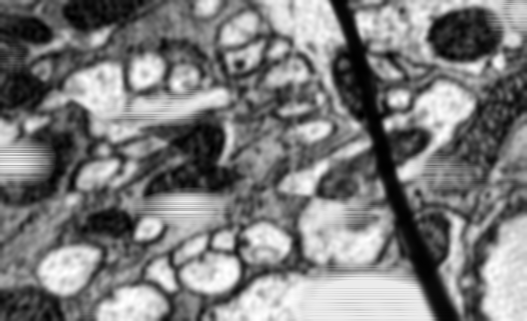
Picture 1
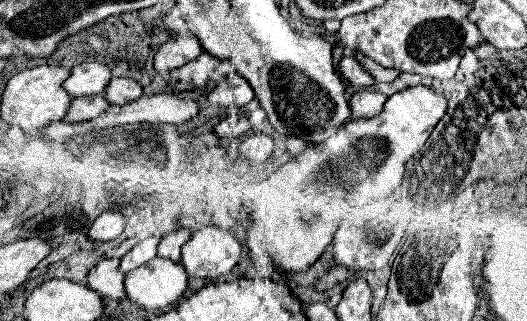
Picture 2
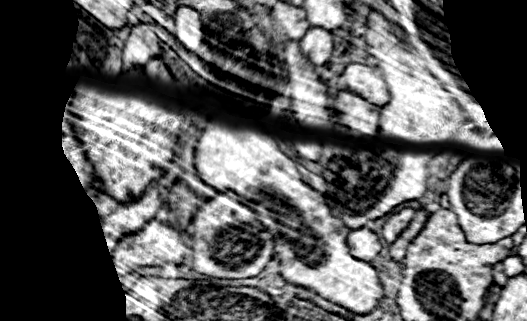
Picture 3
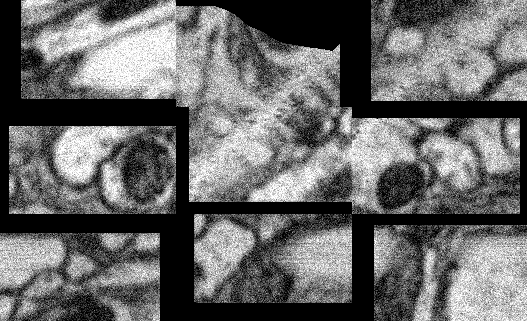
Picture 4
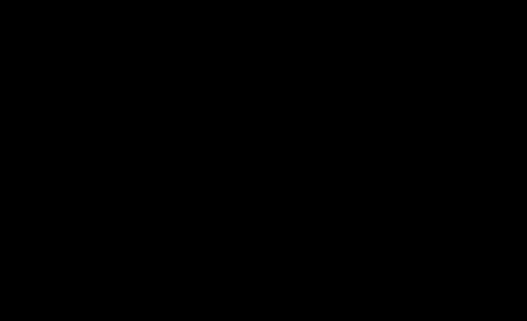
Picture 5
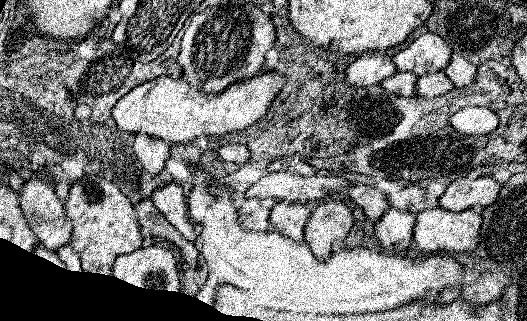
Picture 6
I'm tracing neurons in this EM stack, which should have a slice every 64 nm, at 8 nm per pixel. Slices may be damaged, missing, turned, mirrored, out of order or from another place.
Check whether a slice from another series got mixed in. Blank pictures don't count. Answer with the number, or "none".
none

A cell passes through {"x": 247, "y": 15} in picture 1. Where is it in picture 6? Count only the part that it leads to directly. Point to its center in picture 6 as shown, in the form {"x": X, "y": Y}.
{"x": 327, "y": 221}

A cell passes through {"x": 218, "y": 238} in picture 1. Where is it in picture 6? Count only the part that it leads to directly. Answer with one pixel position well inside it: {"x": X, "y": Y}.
{"x": 402, "y": 85}

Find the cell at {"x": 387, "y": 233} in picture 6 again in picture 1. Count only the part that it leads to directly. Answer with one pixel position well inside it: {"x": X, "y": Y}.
{"x": 147, "y": 71}

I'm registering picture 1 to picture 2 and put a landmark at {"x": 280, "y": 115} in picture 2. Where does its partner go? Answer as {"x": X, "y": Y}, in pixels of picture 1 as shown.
{"x": 348, "y": 96}

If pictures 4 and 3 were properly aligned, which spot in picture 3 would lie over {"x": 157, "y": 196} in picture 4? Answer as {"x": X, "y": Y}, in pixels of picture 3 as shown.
{"x": 210, "y": 267}

